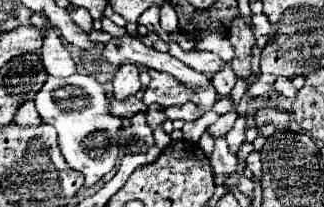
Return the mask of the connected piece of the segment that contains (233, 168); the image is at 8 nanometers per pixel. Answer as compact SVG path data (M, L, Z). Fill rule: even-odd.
M211 136L215 140L215 150L209 158L213 172L221 172L221 174L233 174L237 172L237 158L235 154L229 150L225 136Z

